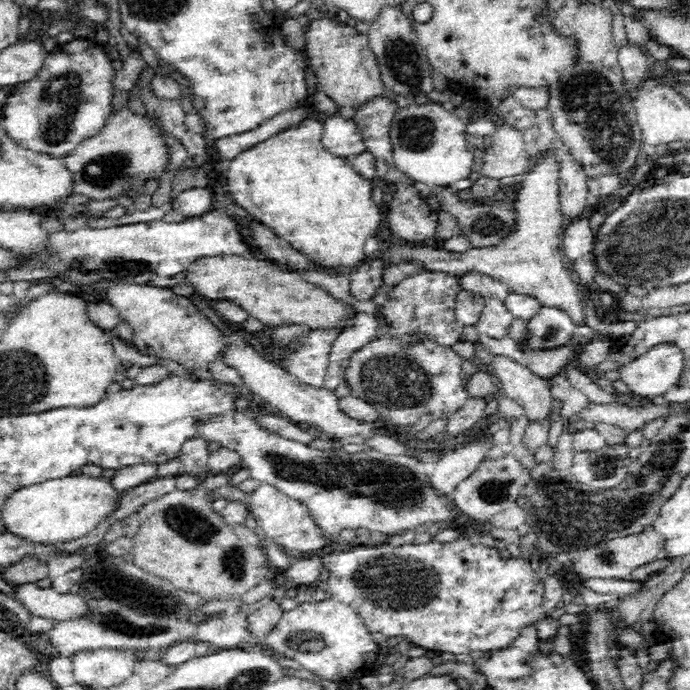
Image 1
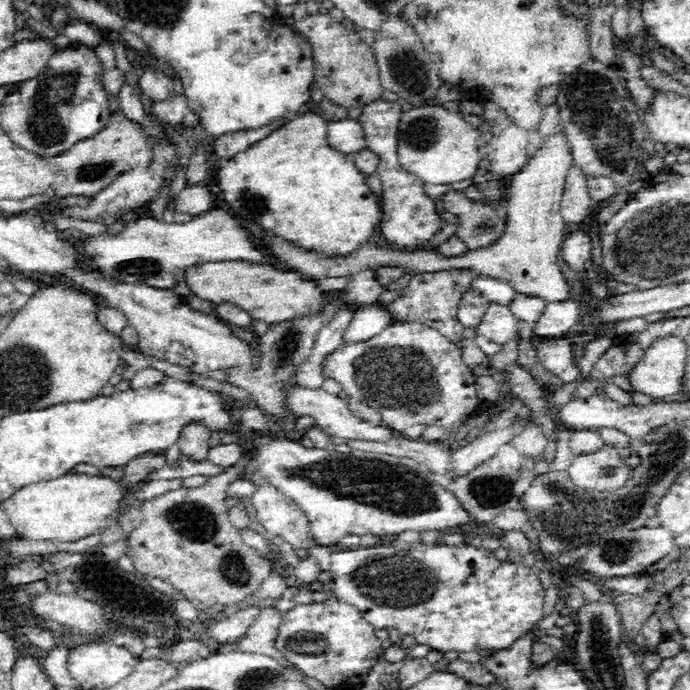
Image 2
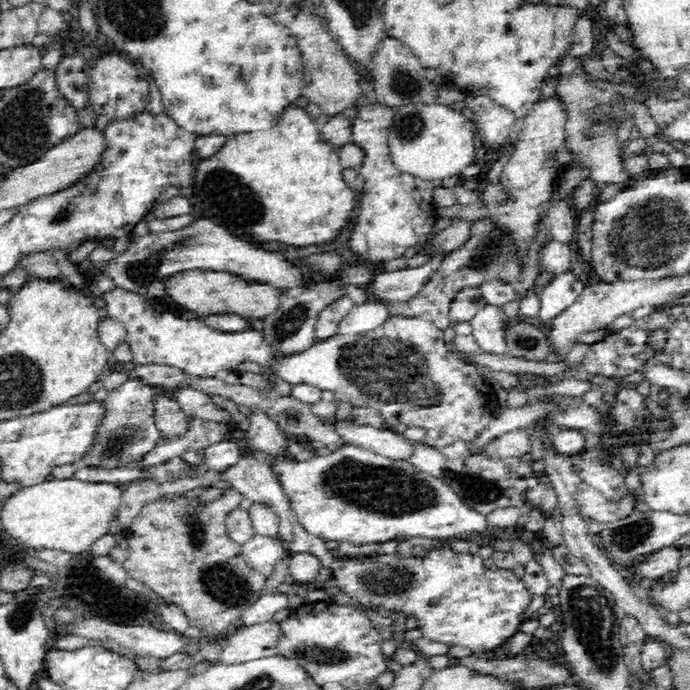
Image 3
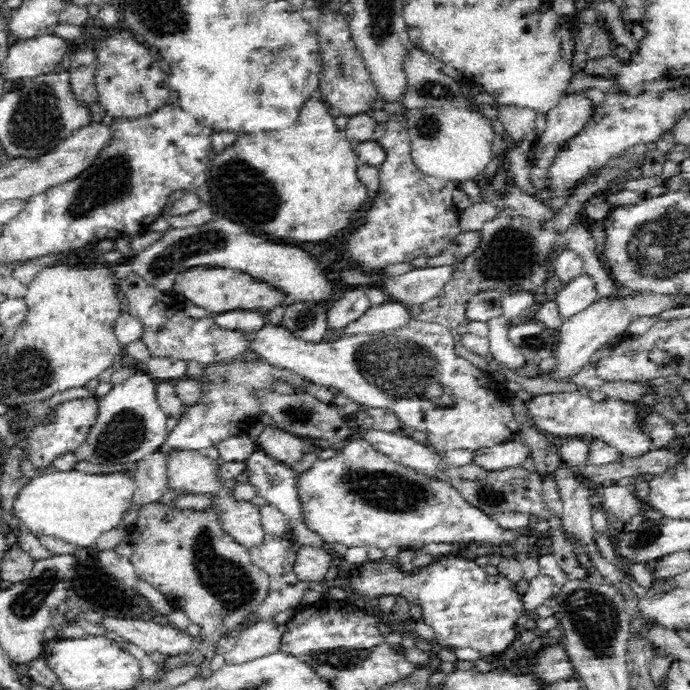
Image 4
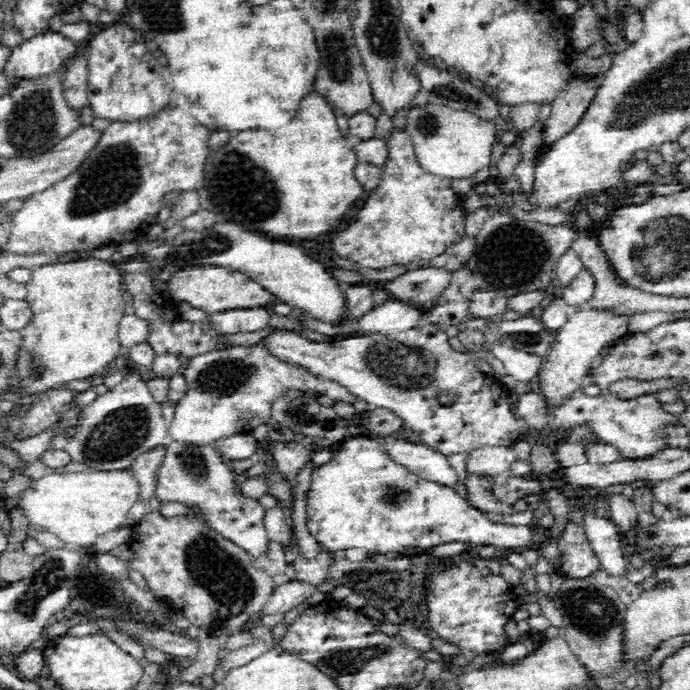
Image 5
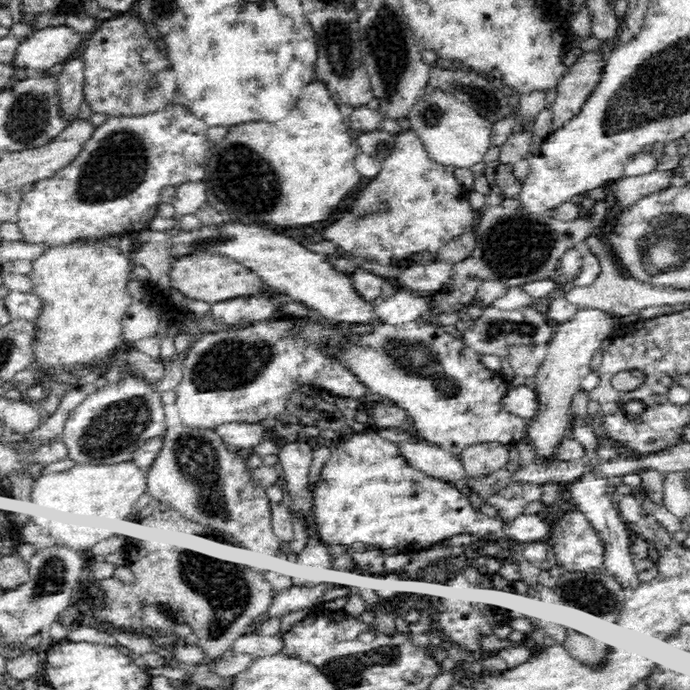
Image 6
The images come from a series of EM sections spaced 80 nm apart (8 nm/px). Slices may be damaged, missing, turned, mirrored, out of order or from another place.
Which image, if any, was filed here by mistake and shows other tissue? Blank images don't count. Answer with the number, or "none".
none

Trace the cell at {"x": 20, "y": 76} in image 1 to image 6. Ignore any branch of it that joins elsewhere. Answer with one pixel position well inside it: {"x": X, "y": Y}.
{"x": 39, "y": 51}

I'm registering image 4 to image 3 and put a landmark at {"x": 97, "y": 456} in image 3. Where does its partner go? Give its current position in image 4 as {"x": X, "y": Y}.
{"x": 106, "y": 449}

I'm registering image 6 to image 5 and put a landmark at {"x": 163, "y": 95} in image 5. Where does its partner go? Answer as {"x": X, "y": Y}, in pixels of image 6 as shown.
{"x": 164, "y": 90}

